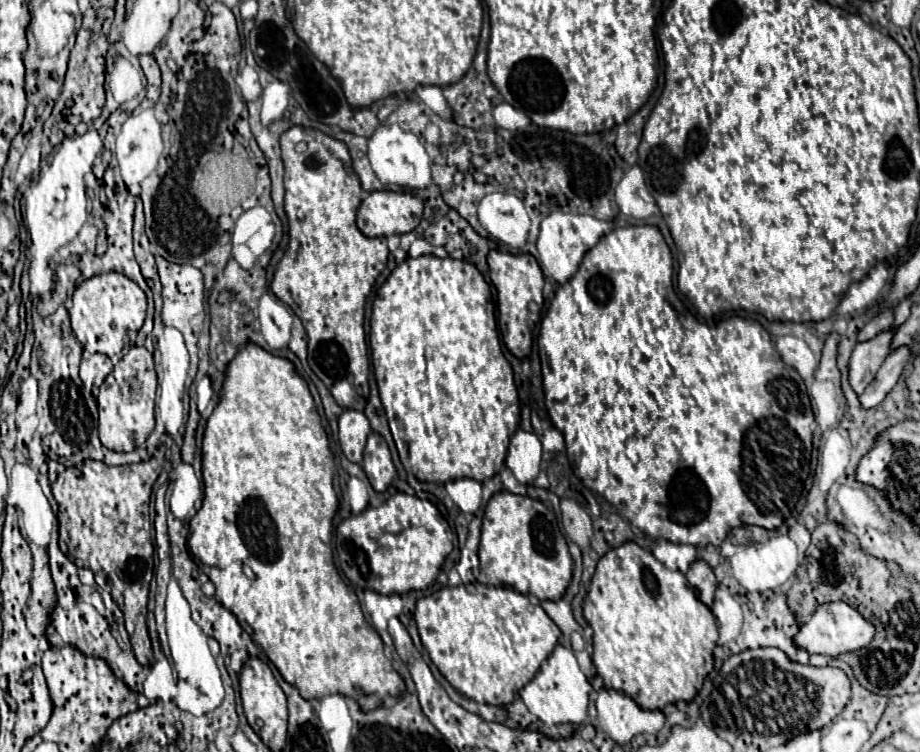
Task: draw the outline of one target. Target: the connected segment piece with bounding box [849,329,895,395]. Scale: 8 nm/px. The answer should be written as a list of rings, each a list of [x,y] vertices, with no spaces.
[[[881,331],[869,341],[861,341],[855,345],[851,361],[849,361],[849,381],[857,395],[865,391],[865,387],[873,381],[877,369],[885,361],[891,351],[891,339],[895,331]]]

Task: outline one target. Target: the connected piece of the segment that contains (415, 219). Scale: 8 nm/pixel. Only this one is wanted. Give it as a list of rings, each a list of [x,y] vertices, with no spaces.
[[[373,191],[357,211],[357,227],[367,237],[411,233],[423,215],[423,201],[413,193]]]

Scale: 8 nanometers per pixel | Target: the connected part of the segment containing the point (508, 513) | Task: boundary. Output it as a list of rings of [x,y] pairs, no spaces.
[[[507,491],[491,497],[483,515],[478,557],[489,585],[511,587],[541,601],[559,601],[571,583],[573,559],[557,519],[553,511],[531,497],[519,497]]]

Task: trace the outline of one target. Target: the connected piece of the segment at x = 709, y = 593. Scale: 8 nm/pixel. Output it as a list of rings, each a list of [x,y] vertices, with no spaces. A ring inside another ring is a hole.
[[[695,561],[693,567],[687,571],[687,581],[695,589],[701,603],[705,603],[711,609],[715,589],[717,589],[717,579],[715,579],[713,569],[705,561]]]

